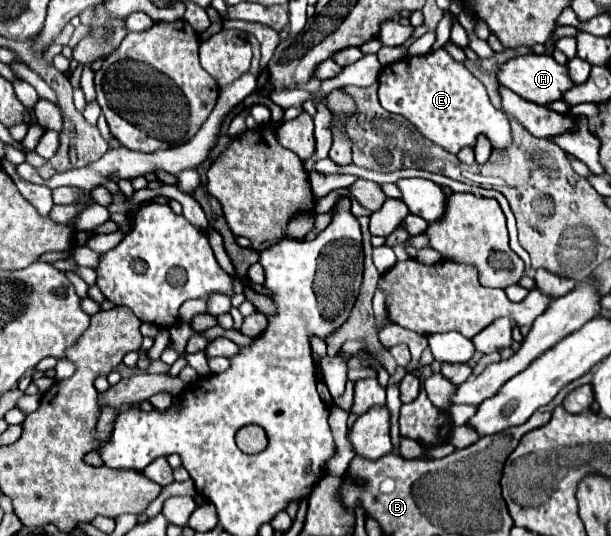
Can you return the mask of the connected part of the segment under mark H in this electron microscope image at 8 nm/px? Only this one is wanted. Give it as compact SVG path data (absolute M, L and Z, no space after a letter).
M525 55L525 57L511 59L499 69L497 79L501 85L515 91L519 97L537 105L549 105L553 101L559 101L563 93L575 85L569 77L567 65L559 65L551 55Z

